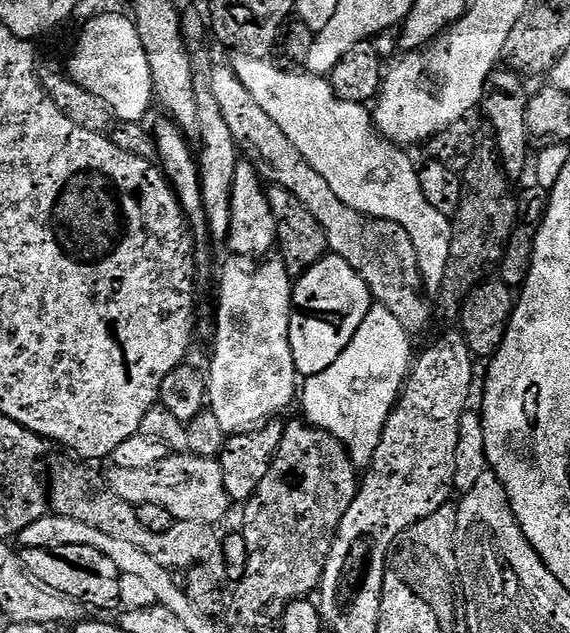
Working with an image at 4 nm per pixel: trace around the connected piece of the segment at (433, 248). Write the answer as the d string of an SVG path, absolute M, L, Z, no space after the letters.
M236 55L235 62L232 61L231 67L243 86L246 86L248 93L251 94L255 102L259 103L264 111L271 117L271 122L275 122L279 126L279 130L283 130L283 134L287 134L287 138L291 138L291 146L295 146L295 150L299 150L299 154L303 154L303 158L307 158L307 162L311 166L315 166L315 170L319 170L319 174L327 181L327 186L331 186L331 190L335 190L335 195L343 198L343 202L347 202L347 206L351 206L351 210L359 210L365 216L374 216L380 220L390 220L399 226L403 226L403 230L407 230L407 234L411 234L411 242L415 242L415 254L419 258L419 270L421 271L421 283L424 291L429 294L440 293L443 286L443 278L447 274L447 258L451 254L451 242L453 241L453 225L450 217L439 214L439 210L435 210L435 206L431 206L431 202L427 202L427 198L423 198L423 190L419 186L418 165L413 165L413 160L408 156L404 147L398 146L392 140L385 139L380 132L377 131L377 125L373 122L373 113L366 105L356 104L355 102L343 102L343 98L339 98L335 94L335 90L330 86L328 79L315 76L305 72L296 72L293 70L283 69L276 65L274 61L258 56L242 56Z

